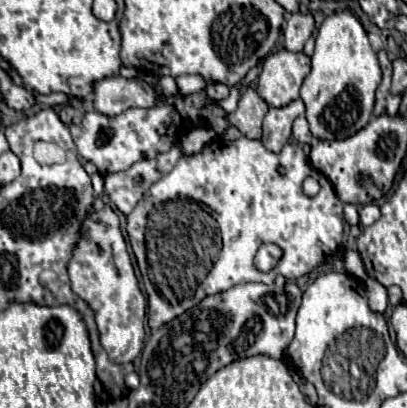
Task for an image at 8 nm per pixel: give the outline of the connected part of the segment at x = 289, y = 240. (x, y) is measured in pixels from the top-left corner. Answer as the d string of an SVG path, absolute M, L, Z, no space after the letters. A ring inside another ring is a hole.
M241 136L235 142L227 142L217 138L209 142L199 154L179 158L175 168L159 180L159 186L163 186L163 202L167 202L167 198L191 198L191 162L195 162L195 202L210 209L208 212L219 222L223 240L219 258L207 278L199 284L199 290L195 290L195 298L187 298L187 302L179 302L175 306L159 298L159 292L148 276L145 247L147 210L139 202L137 208L127 216L125 230L143 276L145 292L149 296L147 318L149 328L153 330L193 308L201 302L201 298L229 290L231 286L247 282L271 284L278 274L285 278L305 276L317 268L327 258L327 254L335 254L343 240L343 202L337 198L331 182L311 168L299 144L285 144L279 154L273 154L265 150L259 140ZM277 166L283 166L287 172L281 176ZM307 176L315 176L315 180L321 184L319 194L313 198L305 196L301 188ZM265 242L273 242L283 250L283 258L269 274L263 274L253 266L257 248Z

